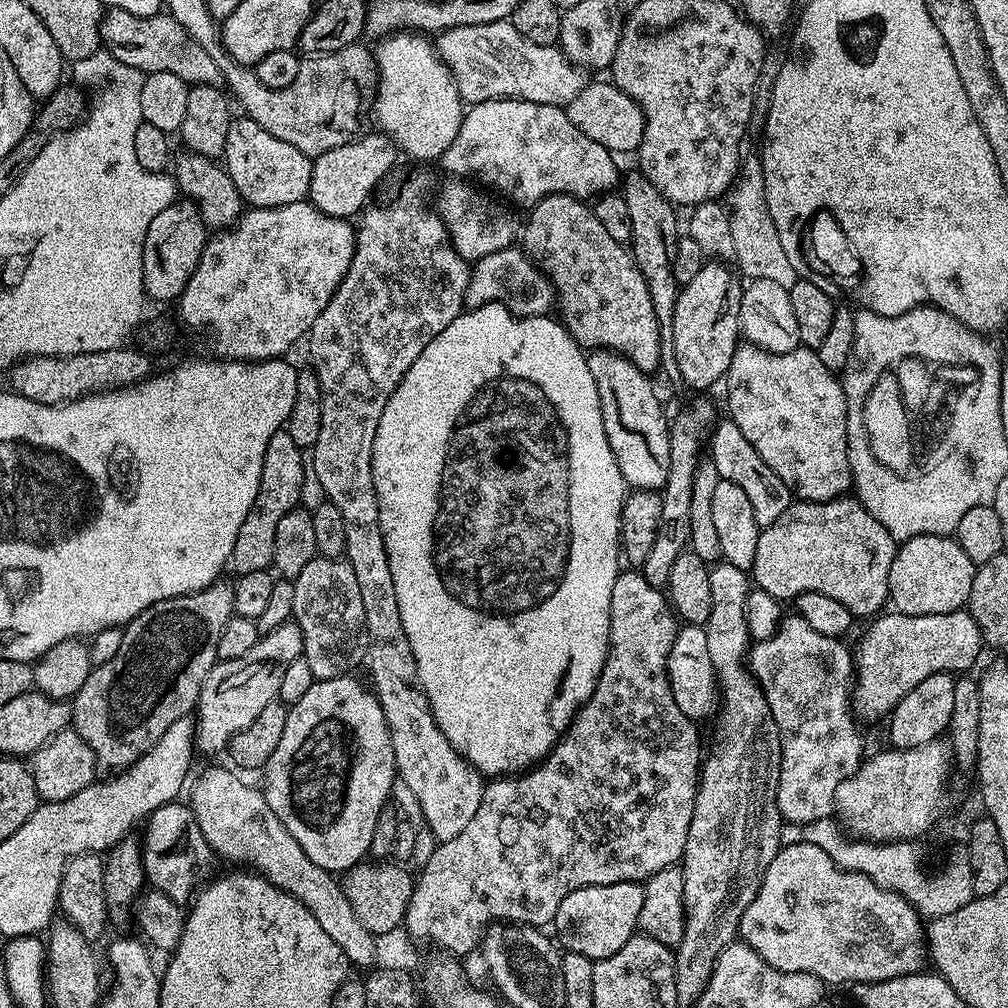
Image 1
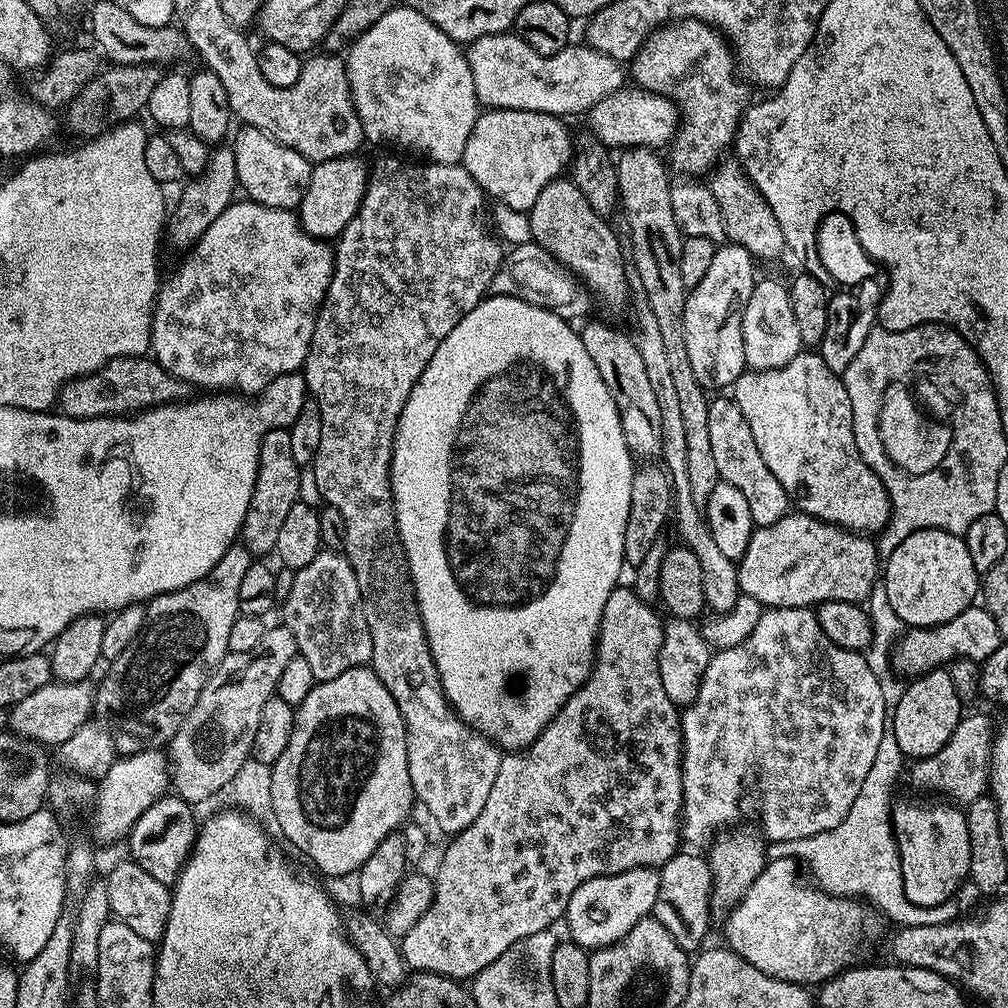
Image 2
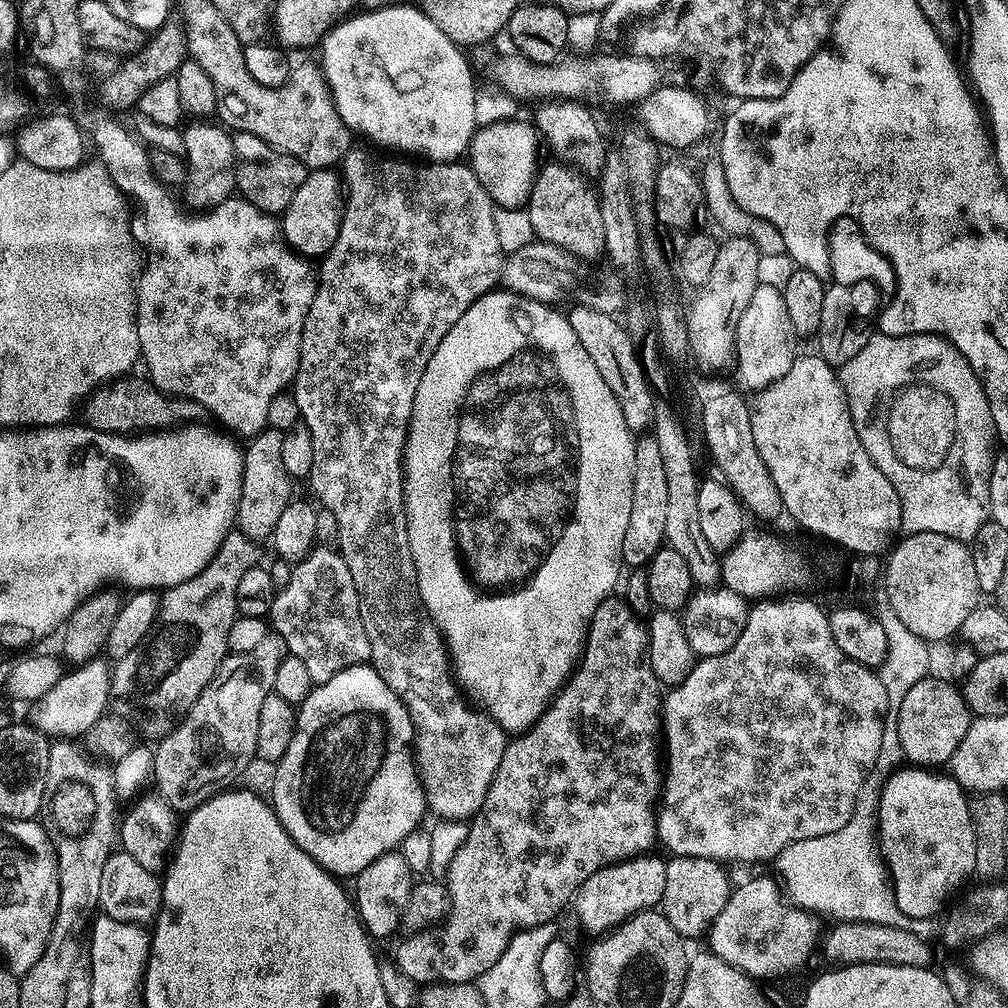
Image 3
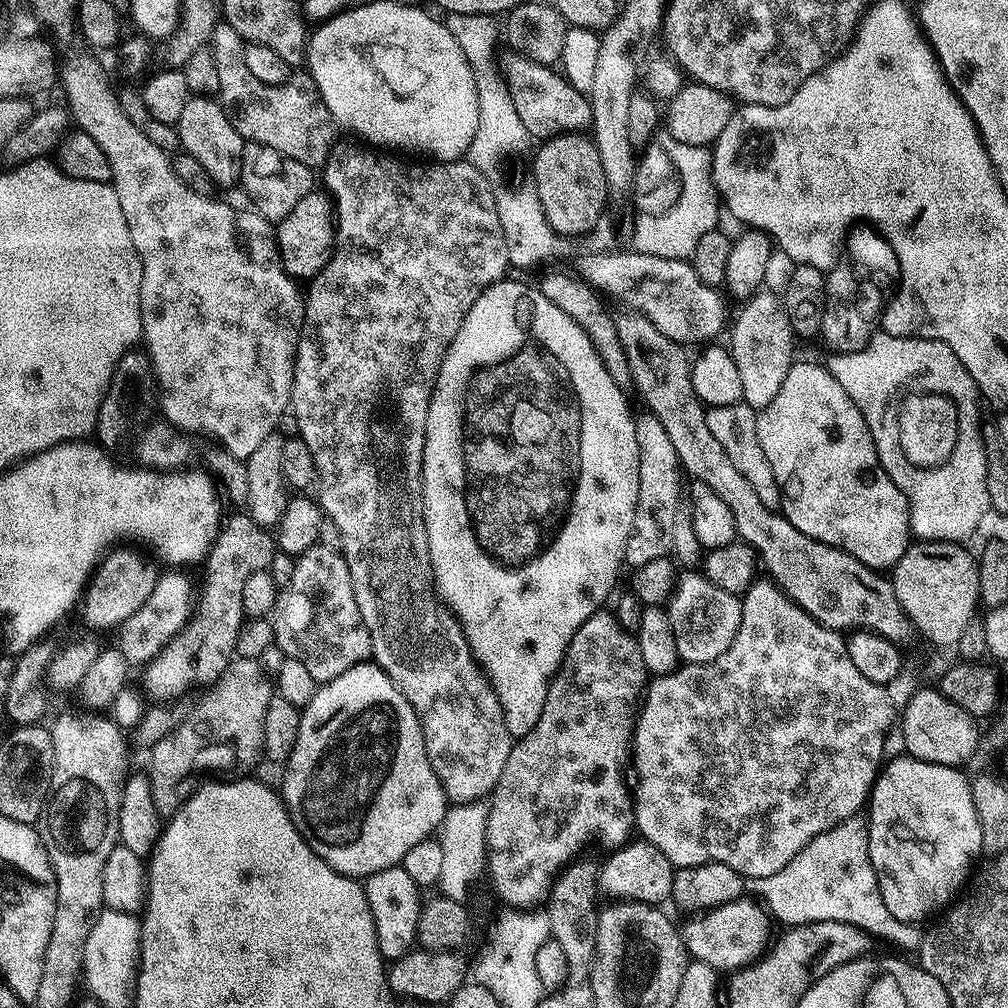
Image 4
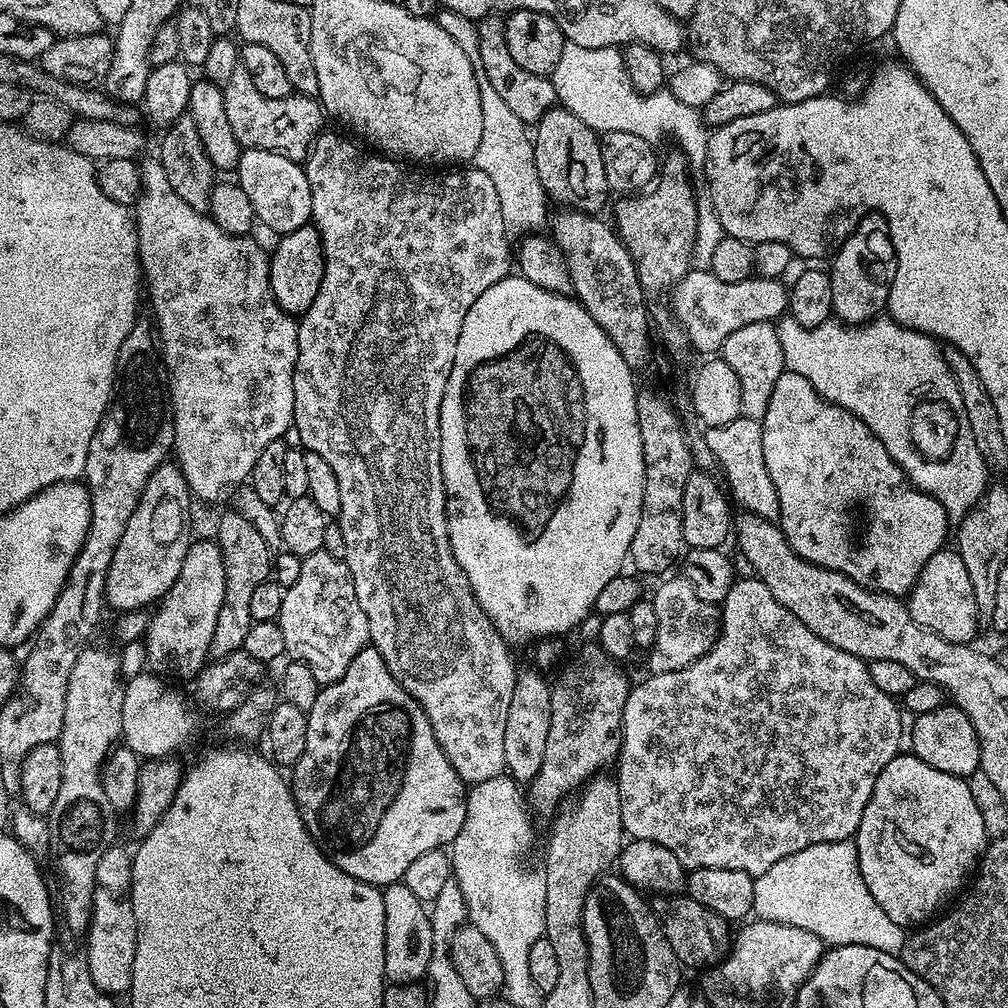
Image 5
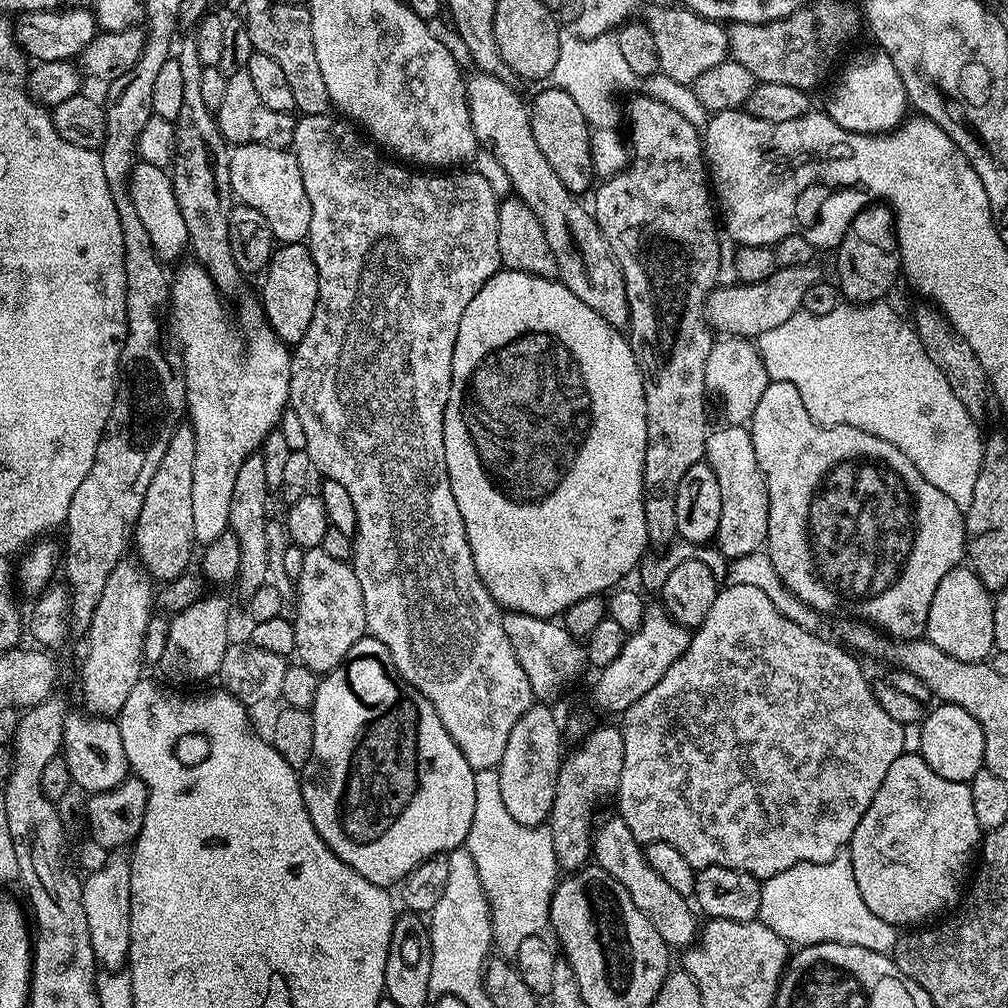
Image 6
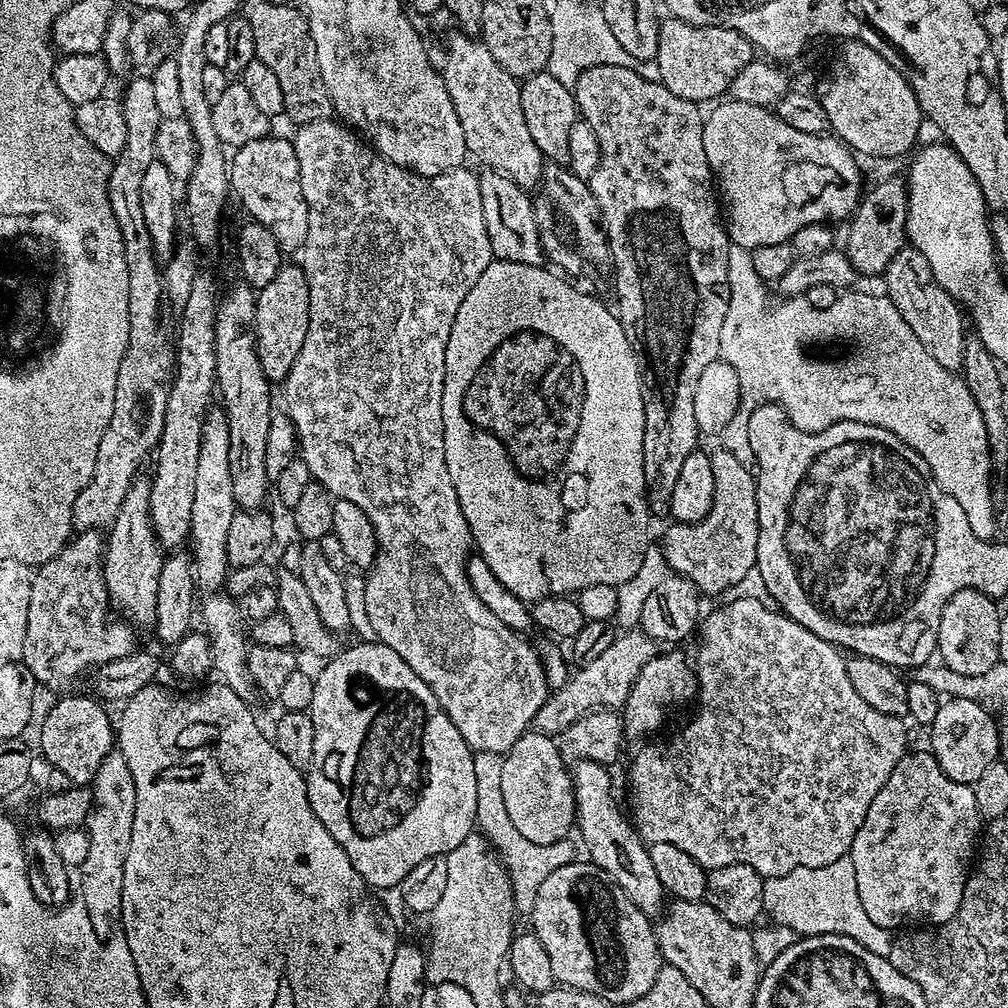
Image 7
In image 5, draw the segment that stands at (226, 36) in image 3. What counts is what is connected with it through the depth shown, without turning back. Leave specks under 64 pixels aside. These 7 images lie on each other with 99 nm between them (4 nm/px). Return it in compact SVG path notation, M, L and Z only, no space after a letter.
M242 67L236 68L234 74L230 74L230 82L222 87L226 98L226 118L241 149L274 150L297 162L307 160L312 143L325 127L326 113L319 99L299 94L286 98L266 98L266 94L259 92L254 82L250 82L250 74L246 74Z

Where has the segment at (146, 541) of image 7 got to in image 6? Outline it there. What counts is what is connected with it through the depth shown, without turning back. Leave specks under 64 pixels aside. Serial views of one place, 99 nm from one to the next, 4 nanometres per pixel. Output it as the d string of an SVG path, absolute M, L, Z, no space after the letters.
M125 558L118 562L118 566L114 566L114 574L110 574L110 579L102 589L102 598L98 598L94 618L86 633L88 649L84 652L84 665L80 668L83 707L93 716L119 717L130 690L134 690L134 686L142 679L142 638L146 638L146 626L154 619L152 587L153 581L139 563Z

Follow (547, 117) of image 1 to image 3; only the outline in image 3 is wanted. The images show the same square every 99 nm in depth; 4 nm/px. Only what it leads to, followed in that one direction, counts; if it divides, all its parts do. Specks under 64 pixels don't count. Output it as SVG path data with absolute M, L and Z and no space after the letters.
M515 118L506 123L492 124L489 126L484 126L477 131L476 135L472 137L472 142L470 145L470 157L472 156L472 160L470 159L470 166L474 170L474 174L478 178L480 182L482 182L482 186L488 191L490 194L490 198L492 199L493 205L497 208L518 208L523 209L528 202L528 196L532 193L532 183L536 180L536 173L538 171L538 163L536 164L536 140L538 144L538 133L533 127L531 123L528 124L526 121L522 120L522 118Z

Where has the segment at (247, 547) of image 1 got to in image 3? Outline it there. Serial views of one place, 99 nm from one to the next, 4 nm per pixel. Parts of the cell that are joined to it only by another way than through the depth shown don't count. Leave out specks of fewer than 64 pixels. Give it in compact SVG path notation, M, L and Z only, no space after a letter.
M269 426L247 443L248 448L243 449L244 473L240 501L236 507L236 524L239 531L257 542L267 541L271 537L282 510L286 510L288 503L294 499L294 481L286 474L286 466L282 466L283 437L281 429Z

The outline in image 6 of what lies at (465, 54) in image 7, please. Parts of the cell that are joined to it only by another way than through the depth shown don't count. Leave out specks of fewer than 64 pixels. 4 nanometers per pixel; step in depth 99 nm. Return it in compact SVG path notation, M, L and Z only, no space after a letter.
M479 70L473 71L473 73L472 77L470 75L467 77L466 87L468 90L470 122L476 139L481 145L487 146L496 156L498 162L502 164L502 168L506 170L509 178L511 191L515 193L523 204L530 206L534 210L534 214L546 234L546 242L550 242L554 262L558 262L558 279L560 283L565 284L570 290L570 294L582 298L582 302L586 302L586 306L590 306L590 310L597 312L610 326L621 330L627 329L628 298L626 296L626 282L622 278L622 270L612 256L610 246L598 226L595 215L589 209L587 212L576 201L579 199L573 192L566 190L566 186L562 186L558 174L554 174L554 169L550 167L550 162L546 162L545 156L542 155L542 150L538 150L538 142L534 142L534 130L530 126L530 118L528 117L530 108L526 100L523 100L507 84L509 82L507 79L491 76Z

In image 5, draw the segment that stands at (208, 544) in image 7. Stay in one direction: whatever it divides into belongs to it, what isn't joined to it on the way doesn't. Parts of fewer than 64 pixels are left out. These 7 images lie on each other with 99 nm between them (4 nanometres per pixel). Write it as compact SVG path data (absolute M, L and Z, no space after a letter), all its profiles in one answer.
M152 158L140 167L141 197L134 205L134 223L136 241L140 251L140 266L146 290L152 298L152 312L156 315L154 328L158 333L158 347L164 358L164 367L168 373L168 395L172 402L172 421L174 422L174 438L172 446L175 459L182 474L186 478L188 488L197 501L220 500L227 488L233 489L247 481L254 470L254 462L258 462L258 454L270 446L270 442L287 437L287 432L294 424L294 370L298 362L298 320L291 312L283 312L272 293L270 286L269 253L251 235L234 236L218 226L211 215L190 206L178 196L170 186L159 159Z

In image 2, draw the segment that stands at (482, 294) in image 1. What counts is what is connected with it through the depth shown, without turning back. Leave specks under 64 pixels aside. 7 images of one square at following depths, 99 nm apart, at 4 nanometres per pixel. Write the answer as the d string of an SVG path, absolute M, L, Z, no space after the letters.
M529 242L508 251L503 253L500 265L492 276L490 288L495 295L516 296L534 306L550 310L569 322L576 322L579 316L586 315L591 308L594 308L588 287L540 244Z

